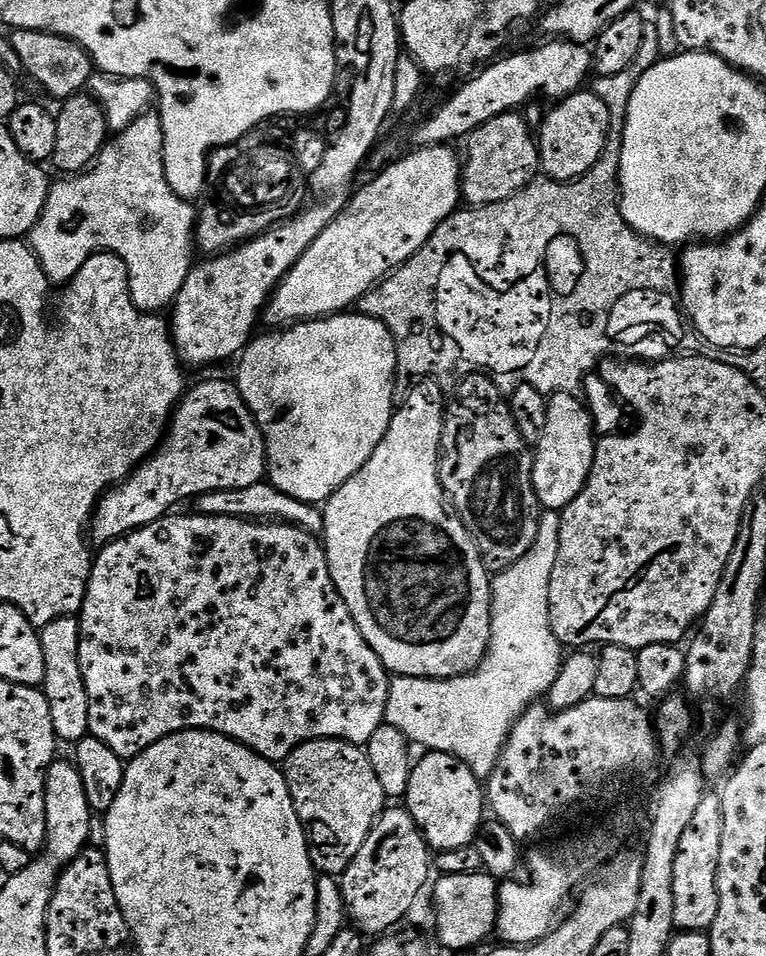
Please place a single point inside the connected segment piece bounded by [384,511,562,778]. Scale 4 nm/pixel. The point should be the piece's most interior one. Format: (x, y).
(470, 717)

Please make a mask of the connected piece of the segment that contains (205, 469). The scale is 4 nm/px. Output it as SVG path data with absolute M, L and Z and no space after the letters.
M204 380L187 389L184 399L176 405L176 411L168 425L168 431L160 441L155 452L134 469L127 480L109 488L96 506L92 516L90 536L97 545L103 546L119 540L129 532L158 522L163 516L173 511L175 504L183 500L191 501L197 496L214 490L238 490L242 486L254 486L261 483L266 476L266 453L264 451L264 436L252 417L252 411L240 397L235 383L228 380Z

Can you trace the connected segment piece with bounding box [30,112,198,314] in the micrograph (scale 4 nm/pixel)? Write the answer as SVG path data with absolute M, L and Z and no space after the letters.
M144 113L109 139L87 172L51 183L47 204L30 233L30 247L53 285L67 285L86 261L103 250L116 253L128 264L130 294L141 312L160 314L175 301L194 267L192 250L198 212L189 201L178 198L166 181L164 142L159 113Z

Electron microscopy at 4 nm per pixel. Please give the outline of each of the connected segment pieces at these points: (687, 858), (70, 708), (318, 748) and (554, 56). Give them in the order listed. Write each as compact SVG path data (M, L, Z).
M716 794L705 795L704 800L694 813L682 842L678 842L678 858L674 858L674 922L680 932L707 933L714 918L718 918L718 854L722 854L722 806Z
M63 616L50 622L45 628L39 629L42 642L42 654L46 658L46 678L42 685L44 697L50 706L50 718L54 722L57 741L75 742L89 735L88 723L90 722L90 698L86 694L86 682L82 678L80 665L80 622L76 616Z
M311 740L283 760L282 771L294 810L308 833L313 866L317 873L339 877L354 862L362 842L386 810L382 782L370 766L367 751L344 740Z
M552 38L544 43L548 44L542 45L541 48L532 48L529 52L516 52L513 56L507 56L507 54L501 55L499 58L491 61L487 66L481 67L475 75L468 78L473 78L473 80L466 81L445 104L438 105L413 130L413 145L416 148L429 148L435 144L451 145L453 142L456 142L452 140L461 139L460 141L463 141L465 138L471 136L474 130L478 130L478 126L490 122L490 118L498 118L498 114L502 114L503 112L514 112L523 109L523 104L531 96L545 96L548 102L559 102L564 97L581 91L585 87L584 79L587 78L588 72L590 76L594 68L593 53L585 45L573 44L571 40Z

